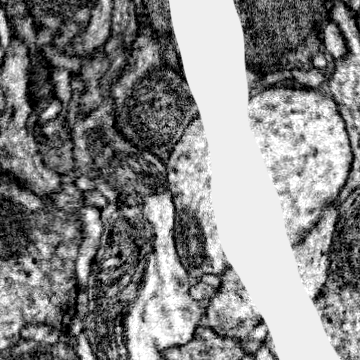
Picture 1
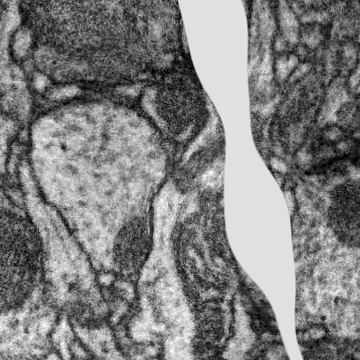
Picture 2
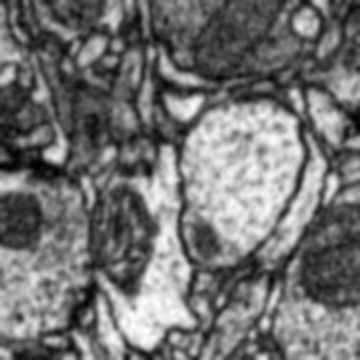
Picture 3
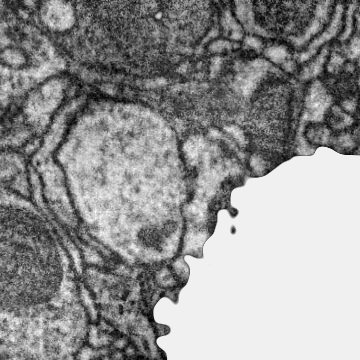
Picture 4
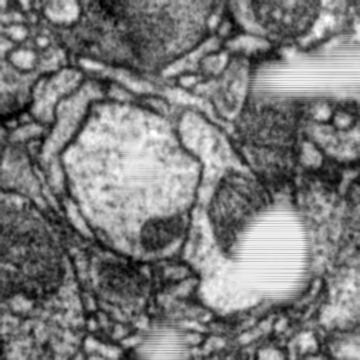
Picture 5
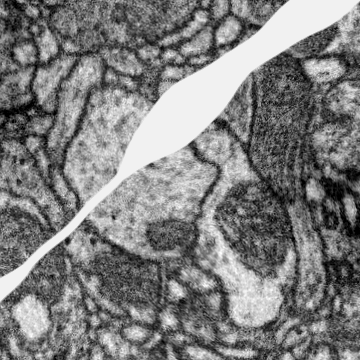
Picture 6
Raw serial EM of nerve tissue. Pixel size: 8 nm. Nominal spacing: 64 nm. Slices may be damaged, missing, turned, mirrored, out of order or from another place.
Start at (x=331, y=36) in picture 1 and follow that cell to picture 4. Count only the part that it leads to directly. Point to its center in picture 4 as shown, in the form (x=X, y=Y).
(x=57, y=15)

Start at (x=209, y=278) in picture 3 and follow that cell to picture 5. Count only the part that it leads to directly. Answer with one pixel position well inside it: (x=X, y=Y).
(x=173, y=272)

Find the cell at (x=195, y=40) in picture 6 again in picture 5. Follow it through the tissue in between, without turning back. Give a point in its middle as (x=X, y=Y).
(x=227, y=29)

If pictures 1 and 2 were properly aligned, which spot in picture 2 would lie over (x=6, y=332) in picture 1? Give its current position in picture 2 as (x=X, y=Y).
(x=345, y=327)

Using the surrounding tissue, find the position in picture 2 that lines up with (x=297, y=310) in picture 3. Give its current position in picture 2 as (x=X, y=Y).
(x=36, y=318)

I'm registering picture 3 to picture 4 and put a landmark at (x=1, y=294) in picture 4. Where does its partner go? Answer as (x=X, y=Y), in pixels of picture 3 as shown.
(x=358, y=294)

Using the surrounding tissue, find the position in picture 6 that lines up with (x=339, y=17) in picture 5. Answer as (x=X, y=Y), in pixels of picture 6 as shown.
(x=353, y=35)

